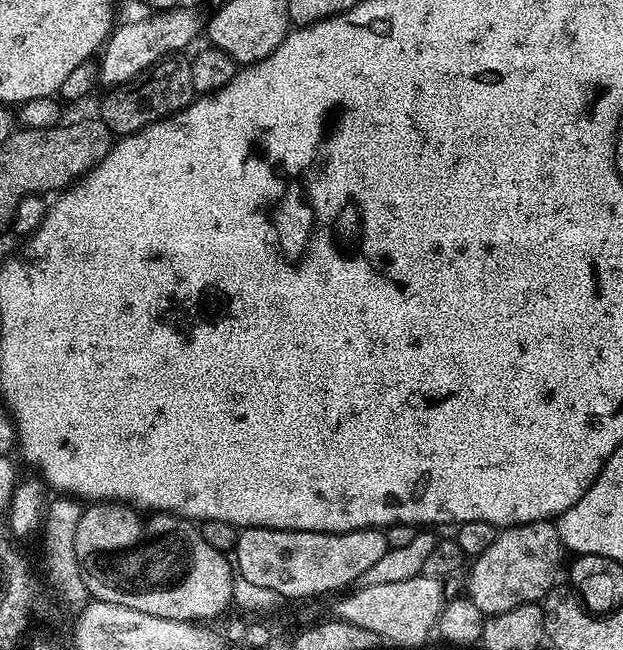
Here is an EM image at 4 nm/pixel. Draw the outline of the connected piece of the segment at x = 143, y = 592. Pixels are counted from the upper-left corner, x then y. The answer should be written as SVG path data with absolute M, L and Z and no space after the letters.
M172 515L171 518L158 518L156 524L150 524L150 532L154 532L160 540L162 540L162 546L140 546L140 550L134 550L132 546L132 552L130 556L134 558L144 558L144 574L140 580L136 580L134 576L130 576L130 572L116 572L116 576L110 576L110 574L104 574L102 570L108 568L110 560L108 558L78 558L76 562L82 562L82 570L80 571L80 577L84 583L83 591L89 592L87 595L93 600L101 600L102 602L118 602L118 606L130 606L130 610L142 610L142 614L154 614L154 618L170 618L171 620L190 620L193 622L208 622L211 621L211 616L216 616L224 607L233 603L231 584L232 575L234 573L233 565L230 563L229 557L223 552L214 550L214 546L209 546L206 542L206 538L202 538L199 527L193 521L183 517Z

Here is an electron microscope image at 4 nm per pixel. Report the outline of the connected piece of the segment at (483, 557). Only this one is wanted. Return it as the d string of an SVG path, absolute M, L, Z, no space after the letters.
M551 519L499 529L492 545L467 565L467 600L474 602L485 617L506 614L506 610L514 610L514 606L540 604L557 587L556 575L562 572L560 552L560 533Z

